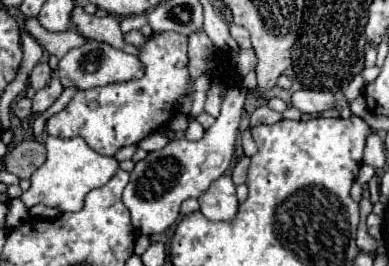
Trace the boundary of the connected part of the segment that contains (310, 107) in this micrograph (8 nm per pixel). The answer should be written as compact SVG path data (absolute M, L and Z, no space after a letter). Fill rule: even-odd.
M300 89L292 95L292 105L306 115L316 115L334 107L334 95L330 91Z

